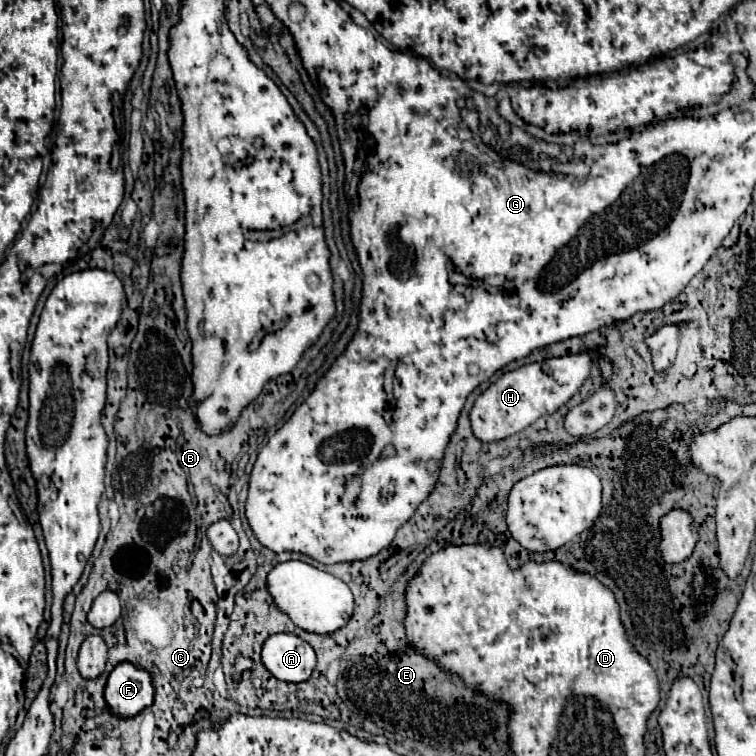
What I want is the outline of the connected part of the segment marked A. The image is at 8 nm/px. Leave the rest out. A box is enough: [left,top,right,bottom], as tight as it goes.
[261,633,317,683]

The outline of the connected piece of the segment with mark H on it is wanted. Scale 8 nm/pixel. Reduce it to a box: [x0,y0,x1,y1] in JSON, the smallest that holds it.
[471,353,593,443]

